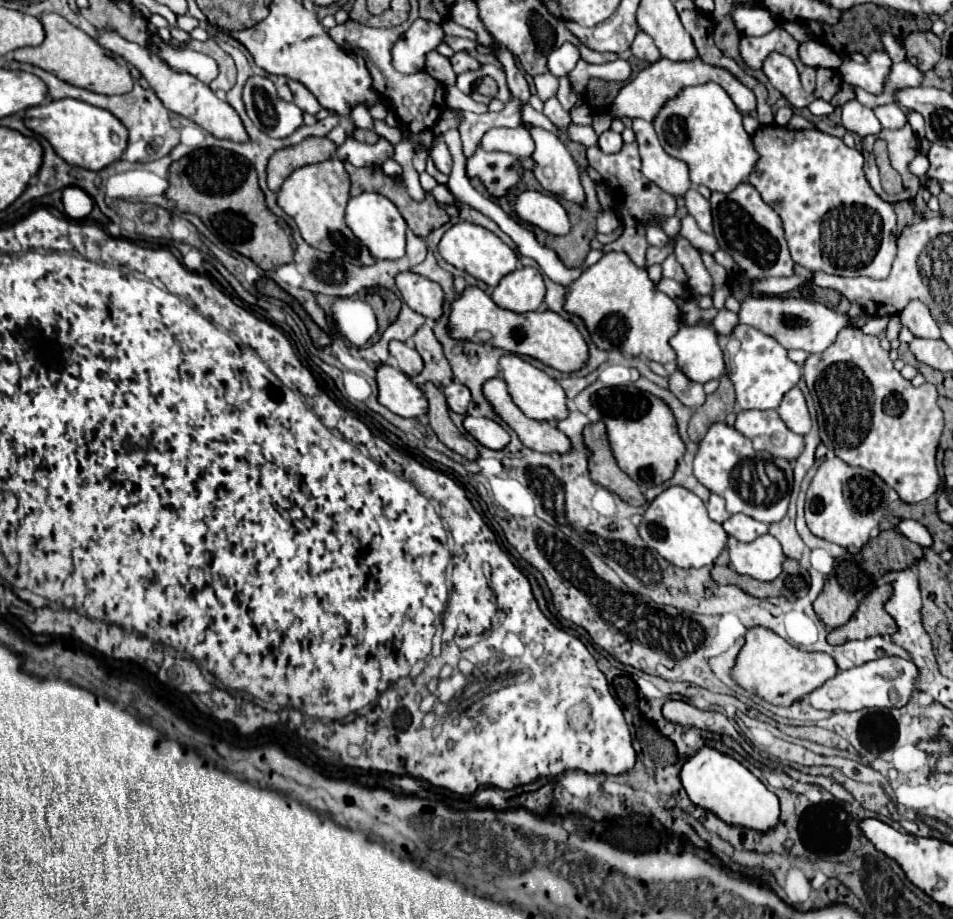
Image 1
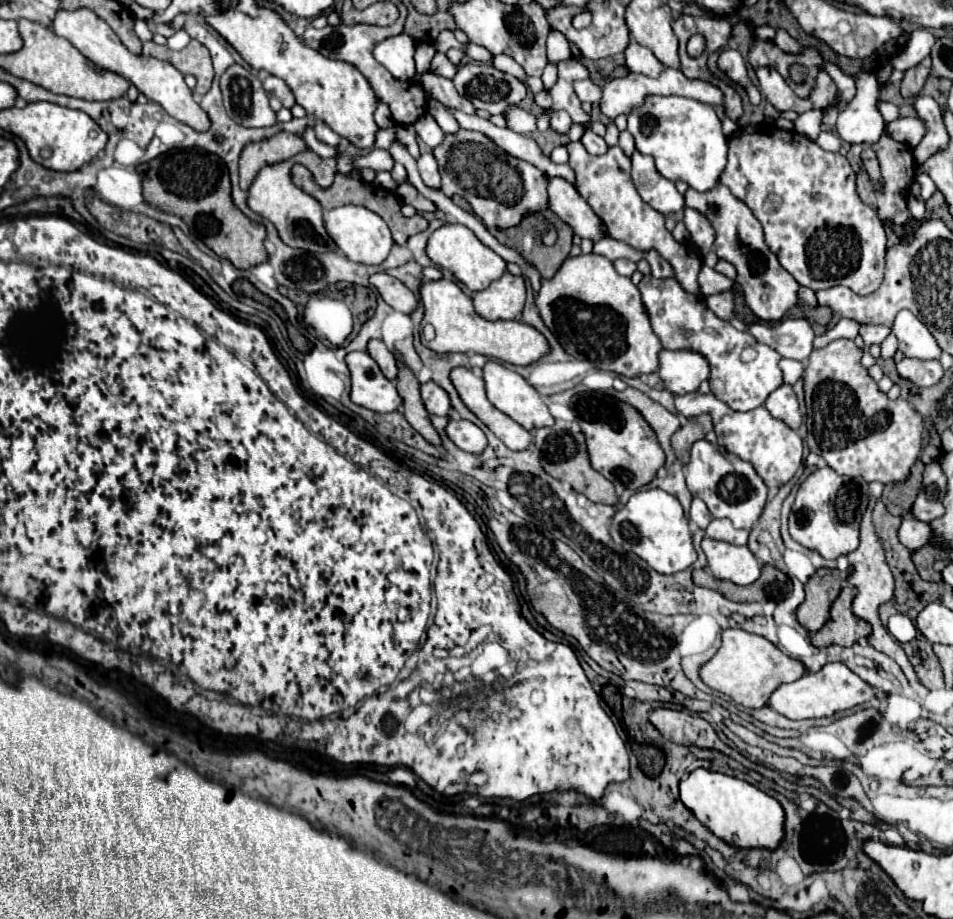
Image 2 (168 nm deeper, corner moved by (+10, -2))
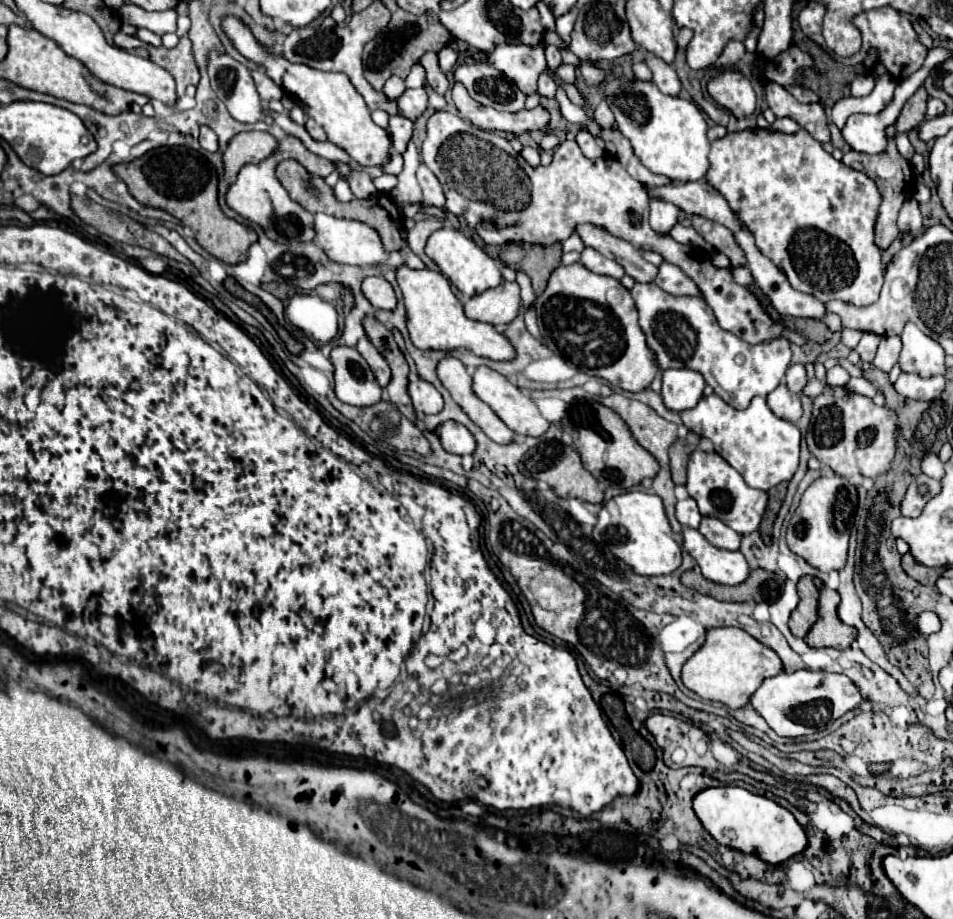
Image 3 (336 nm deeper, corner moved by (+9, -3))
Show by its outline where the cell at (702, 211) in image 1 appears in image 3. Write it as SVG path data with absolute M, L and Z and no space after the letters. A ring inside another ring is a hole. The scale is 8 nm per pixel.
M692 217L692 227L698 231L698 235L702 239L706 239L716 251L724 253L730 257L732 261L732 267L738 267L738 265L746 265L744 263L744 253L740 251L740 247L736 247L736 241L732 239L732 233L716 223L716 221L710 221L706 217Z

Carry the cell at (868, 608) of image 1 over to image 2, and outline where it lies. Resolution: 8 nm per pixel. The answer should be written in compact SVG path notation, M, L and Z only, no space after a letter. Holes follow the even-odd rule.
M845 584L841 588L839 598L835 598L835 602L831 604L827 624L815 634L811 634L813 646L853 646L859 638L867 638L871 634L871 626L851 612L851 602L855 594L857 590L851 584Z

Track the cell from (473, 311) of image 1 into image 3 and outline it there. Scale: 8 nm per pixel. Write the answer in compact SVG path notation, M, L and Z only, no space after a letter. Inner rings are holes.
M404 265L404 267L398 267L396 277L404 293L410 339L418 349L434 349L434 351L470 349L474 355L488 357L494 361L516 359L516 349L504 333L496 331L496 327L490 323L480 323L466 317L462 303L452 293L450 281L442 273L436 273L430 269L412 271Z

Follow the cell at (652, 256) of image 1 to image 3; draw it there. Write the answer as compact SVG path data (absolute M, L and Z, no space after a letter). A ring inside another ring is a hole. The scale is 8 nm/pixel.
M586 247L582 251L580 263L584 263L590 271L596 271L600 275L608 275L608 277L614 277L614 279L622 279L626 275L626 271L624 271L624 267L620 263L604 257L600 251L596 251L592 247Z

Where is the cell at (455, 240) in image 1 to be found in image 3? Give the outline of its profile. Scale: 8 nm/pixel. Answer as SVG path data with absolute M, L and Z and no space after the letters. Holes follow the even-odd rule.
M442 227L434 231L426 243L426 255L440 267L442 275L464 295L480 295L482 291L502 283L498 261L494 261L482 247L478 247L470 237L466 237L462 231L456 231L454 227Z

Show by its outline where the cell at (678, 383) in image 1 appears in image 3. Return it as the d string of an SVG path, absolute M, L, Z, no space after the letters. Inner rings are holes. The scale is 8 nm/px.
M712 393L702 397L694 409L682 411L680 417L690 431L698 433L700 437L708 437L714 443L714 451L736 471L740 471L750 487L768 491L780 481L790 481L798 469L800 431L794 423L776 417L766 405L764 397L754 399L748 409L738 411Z

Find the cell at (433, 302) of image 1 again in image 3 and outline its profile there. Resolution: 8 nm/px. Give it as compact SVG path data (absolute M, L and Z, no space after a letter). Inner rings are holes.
M366 277L364 283L362 283L362 291L374 307L386 309L386 311L396 309L398 301L396 301L394 289L384 277Z

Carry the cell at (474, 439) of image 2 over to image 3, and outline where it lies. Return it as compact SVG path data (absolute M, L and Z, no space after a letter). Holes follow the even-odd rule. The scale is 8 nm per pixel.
M446 421L442 427L438 427L438 437L448 453L472 455L476 451L474 435L456 421Z

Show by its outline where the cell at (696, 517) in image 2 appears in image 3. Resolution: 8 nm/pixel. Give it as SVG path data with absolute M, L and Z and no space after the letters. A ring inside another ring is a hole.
M692 497L676 503L676 517L684 527L692 527L692 529L698 529L700 521L702 521L698 505L696 505L696 501Z

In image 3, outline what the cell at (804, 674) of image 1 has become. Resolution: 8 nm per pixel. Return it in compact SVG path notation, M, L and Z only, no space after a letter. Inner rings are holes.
M716 627L708 629L706 643L682 667L682 681L702 699L718 701L728 705L730 709L738 709L750 703L750 697L756 693L756 689L762 685L764 679L776 677L782 671L784 667L776 651L756 641L744 629Z

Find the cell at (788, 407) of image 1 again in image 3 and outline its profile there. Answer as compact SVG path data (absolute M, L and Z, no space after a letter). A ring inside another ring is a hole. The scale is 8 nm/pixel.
M780 383L780 387L776 387L768 395L768 407L772 409L774 415L778 415L780 419L786 419L790 423L796 423L802 417L800 397L796 393L790 393L784 383Z

